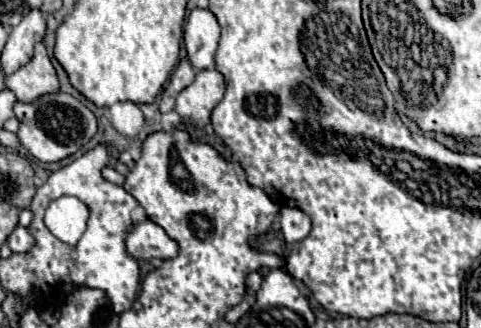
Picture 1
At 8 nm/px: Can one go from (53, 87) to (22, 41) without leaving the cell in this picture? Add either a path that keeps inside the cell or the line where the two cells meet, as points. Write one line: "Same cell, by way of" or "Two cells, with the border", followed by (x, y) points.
Two cells, with the border (6, 76), (12, 75), (17, 69), (29, 63), (33, 58), (36, 44), (44, 42)

